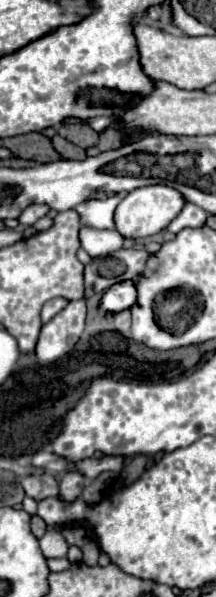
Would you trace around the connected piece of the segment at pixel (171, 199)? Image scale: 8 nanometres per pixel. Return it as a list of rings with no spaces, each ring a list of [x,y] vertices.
[[[156,184],[156,186],[144,186],[144,188],[136,188],[130,194],[126,194],[126,198],[118,204],[116,214],[114,214],[114,222],[116,222],[116,230],[124,236],[124,238],[144,238],[144,236],[152,236],[160,230],[164,230],[184,208],[184,196],[178,190],[172,190],[170,186],[164,184]]]

